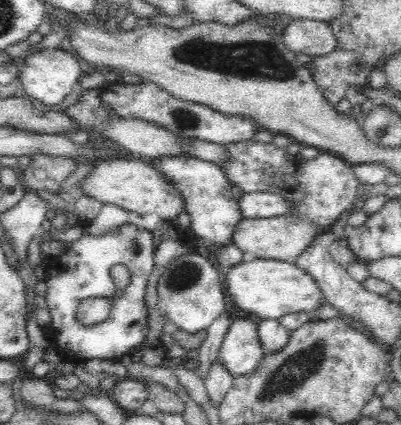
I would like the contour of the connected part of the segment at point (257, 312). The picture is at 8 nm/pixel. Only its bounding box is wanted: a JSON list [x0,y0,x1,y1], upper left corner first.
[221,258,326,319]

